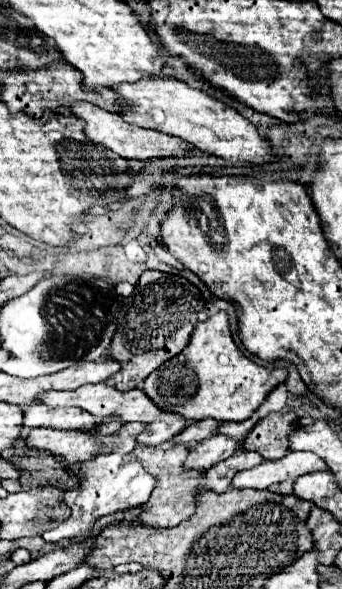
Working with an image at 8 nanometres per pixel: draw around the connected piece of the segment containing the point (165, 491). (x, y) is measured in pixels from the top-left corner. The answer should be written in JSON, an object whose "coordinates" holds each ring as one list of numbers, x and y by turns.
{"coordinates":[[171,444,171,446,137,446,135,454,131,454,131,458,139,458,145,466,147,472,155,474,159,478,159,486,155,486,153,494,151,494,151,502,145,504,143,512,139,514,141,522,145,522,147,526,155,526,155,528,165,528,165,526,177,526,179,522,187,520,193,512,195,512,195,494,197,494,197,486,203,480,205,472,203,470,189,470,185,468,185,460,187,460,189,448,183,444]]}

